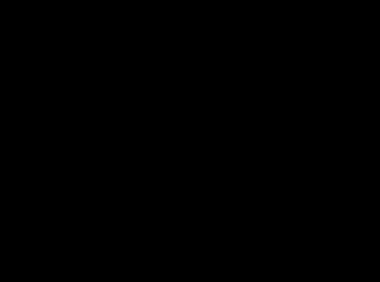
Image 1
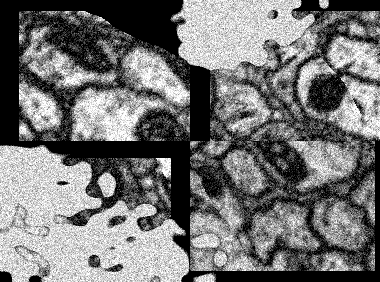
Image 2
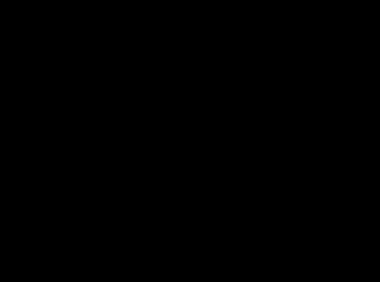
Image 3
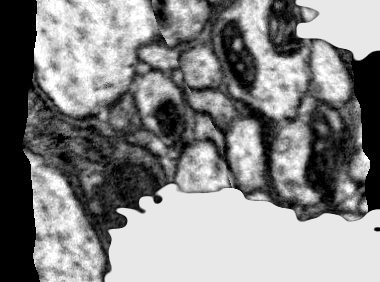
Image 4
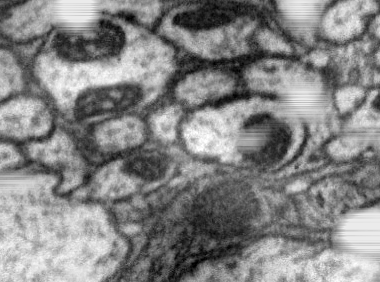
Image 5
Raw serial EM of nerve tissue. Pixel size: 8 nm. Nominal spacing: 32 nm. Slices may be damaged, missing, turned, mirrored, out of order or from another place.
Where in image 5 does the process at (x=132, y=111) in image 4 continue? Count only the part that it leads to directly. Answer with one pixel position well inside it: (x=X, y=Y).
(x=121, y=212)

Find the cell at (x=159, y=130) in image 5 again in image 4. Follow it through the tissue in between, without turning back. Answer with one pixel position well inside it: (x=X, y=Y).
(x=207, y=101)

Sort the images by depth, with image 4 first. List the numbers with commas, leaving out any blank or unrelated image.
4, 2, 5

